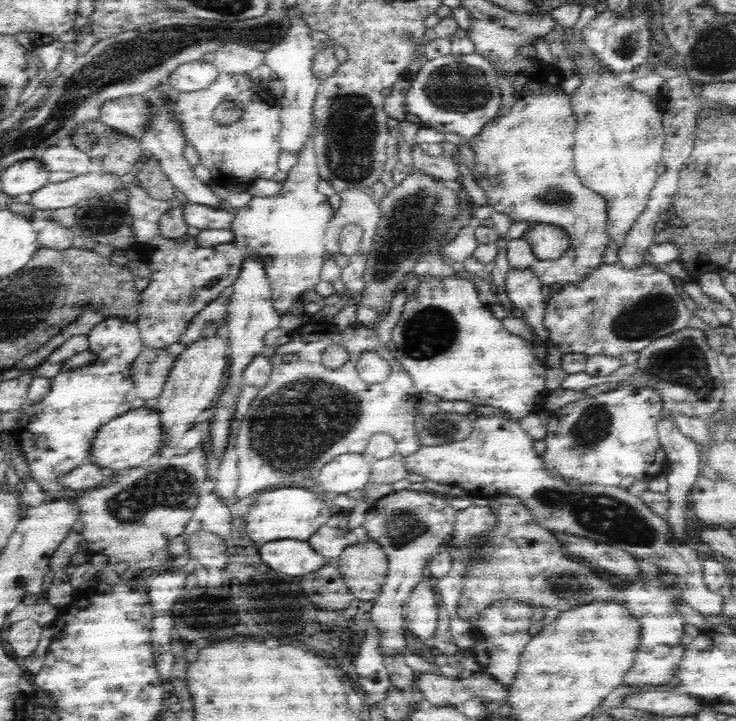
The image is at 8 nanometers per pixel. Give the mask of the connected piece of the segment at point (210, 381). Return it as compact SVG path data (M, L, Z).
M221 332L218 335L218 338L202 338L202 340L196 340L196 342L187 346L186 352L182 352L180 356L177 356L174 368L165 380L165 385L158 396L156 407L162 414L163 436L165 436L167 444L174 446L175 442L180 440L184 432L190 428L190 425L197 420L197 417L206 408L209 408L212 400L220 394L218 390L222 386L222 380L226 380L224 372L227 371L228 367L229 345L227 344L227 338L220 338L222 336Z

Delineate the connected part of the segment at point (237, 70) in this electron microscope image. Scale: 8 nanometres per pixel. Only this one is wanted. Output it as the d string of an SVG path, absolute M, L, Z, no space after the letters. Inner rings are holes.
M230 41L224 44L224 47L214 53L214 56L212 63L216 67L217 74L224 72L224 74L232 76L244 74L244 76L249 77L250 72L256 70L265 62L265 54L263 52L246 47L244 44L236 43L236 41Z

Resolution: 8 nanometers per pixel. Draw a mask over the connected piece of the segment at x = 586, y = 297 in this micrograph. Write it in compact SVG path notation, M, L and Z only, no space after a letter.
M602 263L594 274L584 278L580 284L572 284L562 288L556 294L547 295L544 327L551 345L564 354L584 354L586 357L610 356L621 357L628 353L638 353L654 340L667 336L670 332L678 332L688 328L693 314L684 305L682 294L676 292L674 278L655 272L650 265L642 265L635 269L626 269L622 263Z

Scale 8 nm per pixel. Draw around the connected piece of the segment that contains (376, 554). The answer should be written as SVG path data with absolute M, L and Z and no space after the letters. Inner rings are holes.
M374 541L348 545L337 558L346 586L358 600L376 600L388 574L386 554Z

